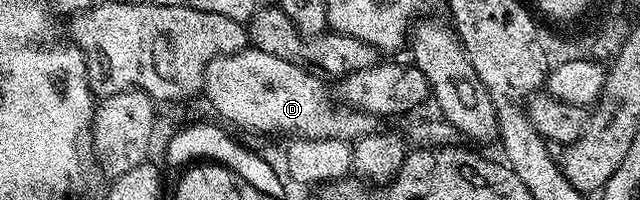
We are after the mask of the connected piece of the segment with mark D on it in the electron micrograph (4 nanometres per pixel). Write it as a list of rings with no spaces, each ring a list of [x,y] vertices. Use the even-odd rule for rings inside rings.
[[[245,49],[210,61],[204,74],[203,94],[208,95],[213,109],[222,118],[237,123],[244,131],[257,131],[260,135],[357,141],[377,130],[373,116],[341,105],[335,98],[332,100],[324,83],[321,76],[290,61],[282,61],[282,57]]]

